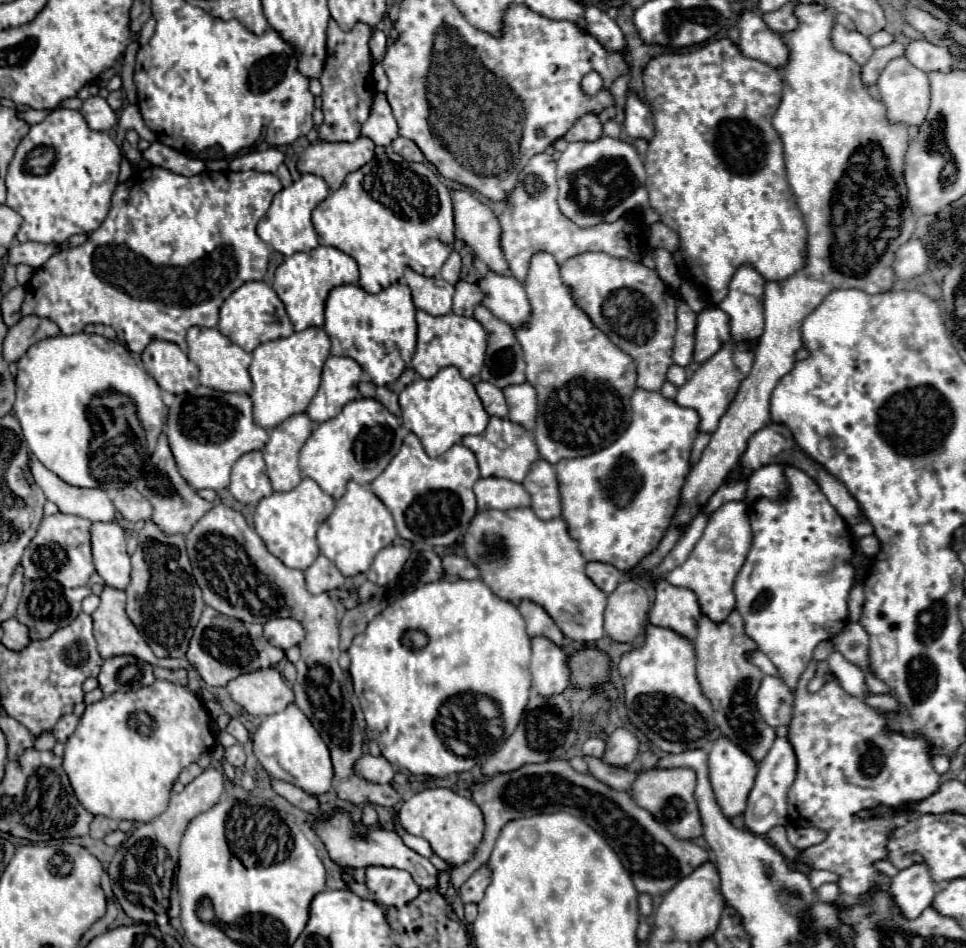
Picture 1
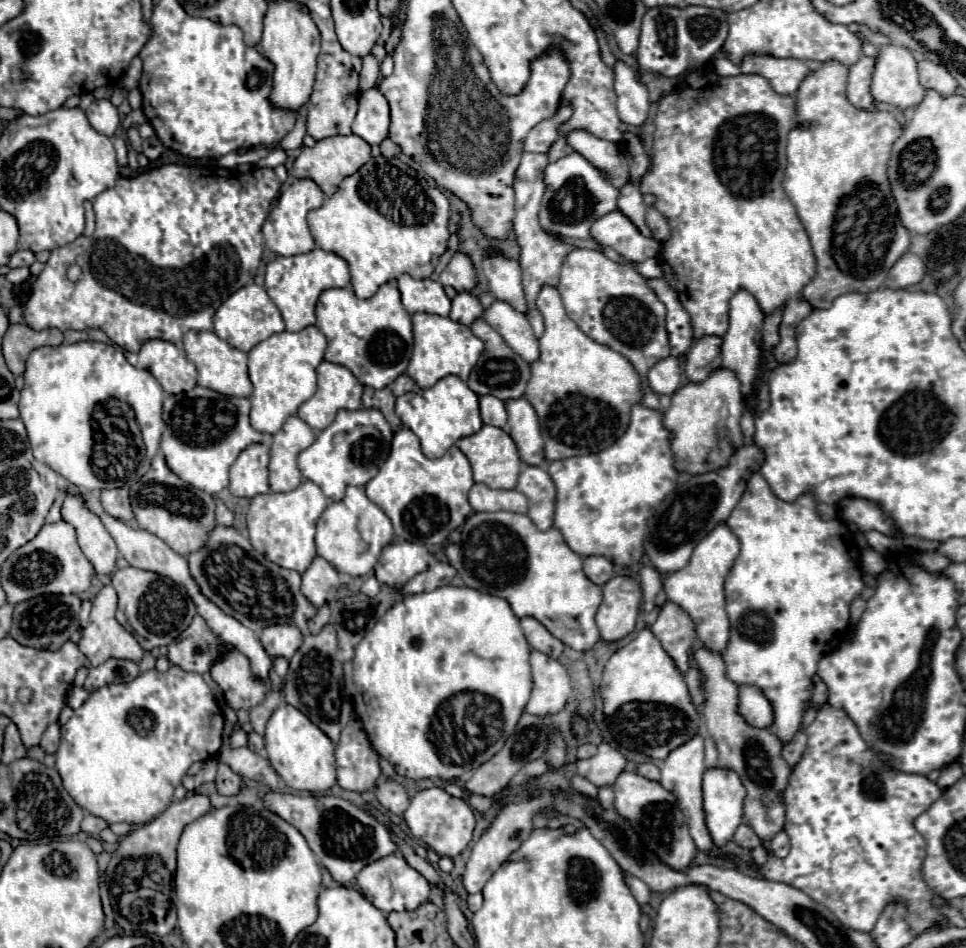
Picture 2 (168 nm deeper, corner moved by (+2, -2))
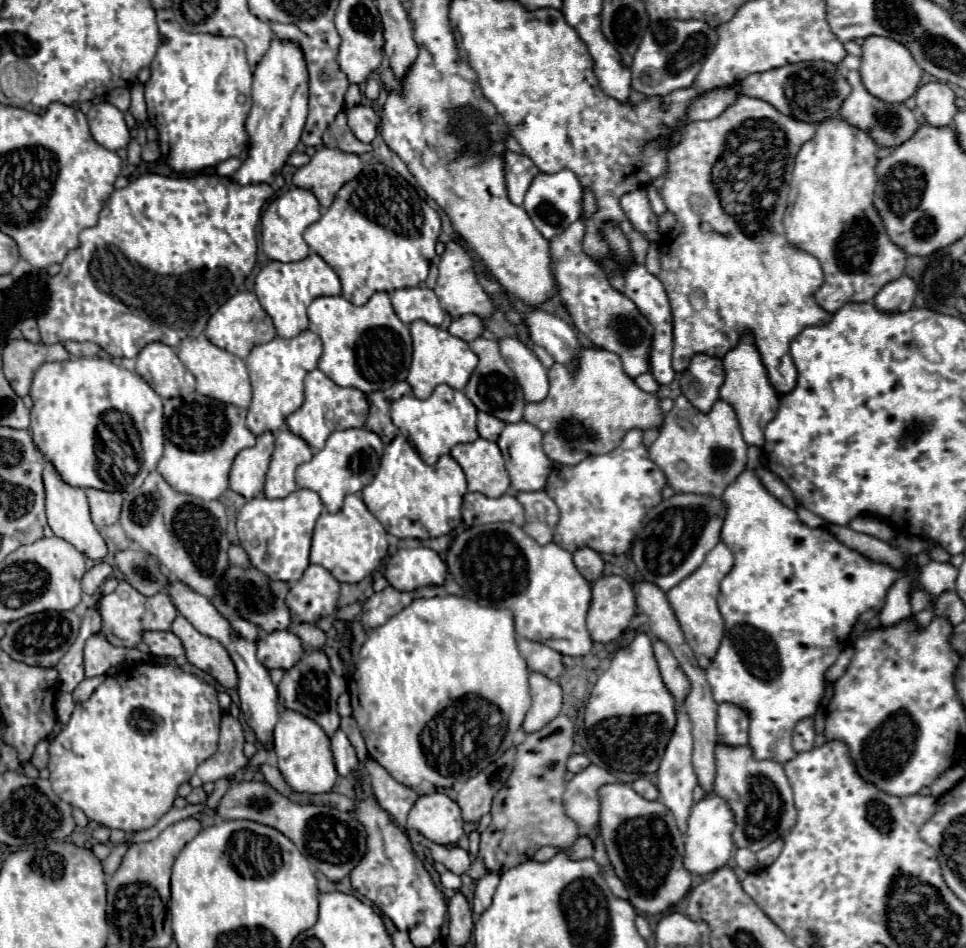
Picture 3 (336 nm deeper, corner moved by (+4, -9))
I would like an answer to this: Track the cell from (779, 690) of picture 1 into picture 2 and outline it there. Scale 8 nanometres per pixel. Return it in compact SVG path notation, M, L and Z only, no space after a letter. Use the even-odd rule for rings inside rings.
M756 687L738 689L738 713L746 719L748 725L758 729L768 727L774 717L770 701Z

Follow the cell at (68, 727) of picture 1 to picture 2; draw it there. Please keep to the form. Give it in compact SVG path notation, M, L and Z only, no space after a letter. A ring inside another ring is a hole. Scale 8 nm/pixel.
M52 723L52 725L46 729L46 733L44 733L42 741L40 741L40 747L42 747L46 753L54 755L56 749L58 749L58 743L60 743L60 725L58 725L58 723Z

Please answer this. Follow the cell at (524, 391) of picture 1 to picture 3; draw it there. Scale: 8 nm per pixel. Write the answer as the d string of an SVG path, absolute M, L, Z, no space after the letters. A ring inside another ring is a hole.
M526 420L506 424L506 428L502 430L502 434L498 438L498 446L504 454L506 470L510 472L510 480L512 480L510 486L516 492L520 492L520 490L542 490L544 488L548 474L552 472L554 464L548 460L548 456L542 450L542 434L540 434L540 430L536 430L536 426L532 426Z

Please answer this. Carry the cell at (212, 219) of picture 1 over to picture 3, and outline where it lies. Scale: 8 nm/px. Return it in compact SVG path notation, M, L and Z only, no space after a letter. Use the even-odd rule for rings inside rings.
M144 174L128 186L114 190L98 214L98 224L80 232L80 246L64 258L62 270L48 280L48 308L36 318L42 342L90 340L114 358L136 358L150 342L164 342L174 348L184 336L200 336L210 318L210 304L216 302L220 308L238 292L246 276L252 272L258 246L256 226L264 204L272 196L274 190L270 184L242 186L232 178L218 174L182 178Z

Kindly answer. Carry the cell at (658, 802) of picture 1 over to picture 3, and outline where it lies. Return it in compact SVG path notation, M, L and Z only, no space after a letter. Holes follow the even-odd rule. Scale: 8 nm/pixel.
M622 782L606 784L600 788L600 826L608 858L630 892L628 900L636 912L664 912L688 894L692 874L684 866L684 836L660 800L646 800Z

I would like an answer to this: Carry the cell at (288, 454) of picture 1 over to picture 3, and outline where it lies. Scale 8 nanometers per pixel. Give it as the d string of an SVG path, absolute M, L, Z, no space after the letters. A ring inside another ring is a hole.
M288 428L280 430L276 436L276 448L272 454L270 468L266 472L264 496L266 498L286 498L298 486L294 482L296 466L312 458L310 446Z

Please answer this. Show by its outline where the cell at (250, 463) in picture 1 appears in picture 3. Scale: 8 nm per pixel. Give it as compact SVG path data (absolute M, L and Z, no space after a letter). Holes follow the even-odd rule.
M264 432L252 448L242 450L230 470L230 488L252 500L264 492L264 476L274 450L274 436Z

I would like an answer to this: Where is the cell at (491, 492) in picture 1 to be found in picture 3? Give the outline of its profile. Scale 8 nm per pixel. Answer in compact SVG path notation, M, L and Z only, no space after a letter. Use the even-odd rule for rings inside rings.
M468 492L462 504L462 518L468 526L490 524L490 522L514 522L524 524L524 508L514 494L504 494L500 498L488 498L478 492Z

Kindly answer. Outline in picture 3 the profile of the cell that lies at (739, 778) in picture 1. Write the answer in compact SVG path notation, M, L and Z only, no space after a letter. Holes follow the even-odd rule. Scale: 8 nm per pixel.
M708 792L702 800L698 800L688 820L686 854L684 854L686 870L690 870L692 874L712 874L718 868L722 868L730 860L734 850L734 842L732 842L734 828L736 828L736 820L732 808L724 798L720 798L716 792Z

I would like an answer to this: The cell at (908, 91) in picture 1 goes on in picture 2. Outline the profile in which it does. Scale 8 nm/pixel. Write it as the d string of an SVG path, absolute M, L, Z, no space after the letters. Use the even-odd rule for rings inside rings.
M882 45L872 73L872 97L898 109L916 107L926 93L918 81L914 55L900 45Z

